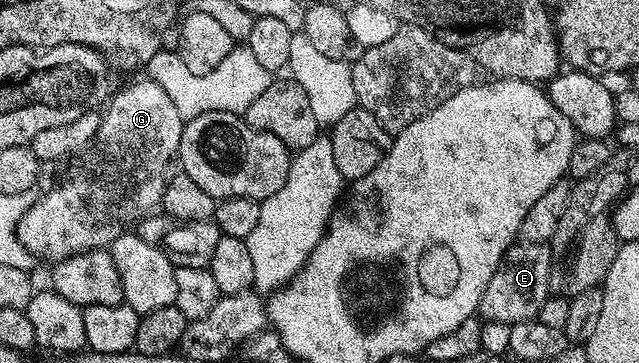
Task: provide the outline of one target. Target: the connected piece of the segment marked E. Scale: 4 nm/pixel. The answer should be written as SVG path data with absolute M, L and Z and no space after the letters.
M540 242L514 244L495 268L491 280L487 280L487 288L483 288L483 296L477 305L477 314L485 322L514 326L516 322L536 318L539 308L548 297L550 297L548 245Z

